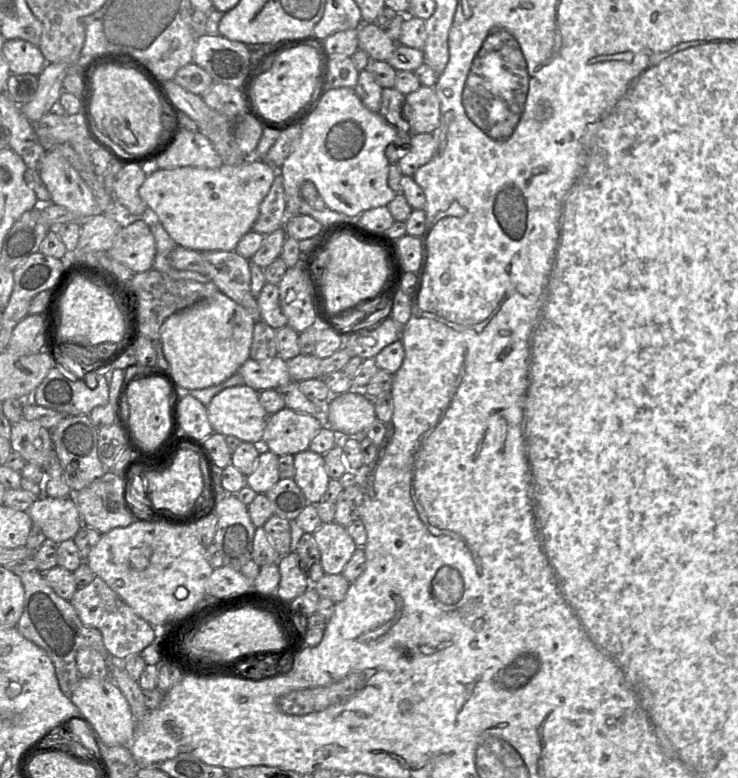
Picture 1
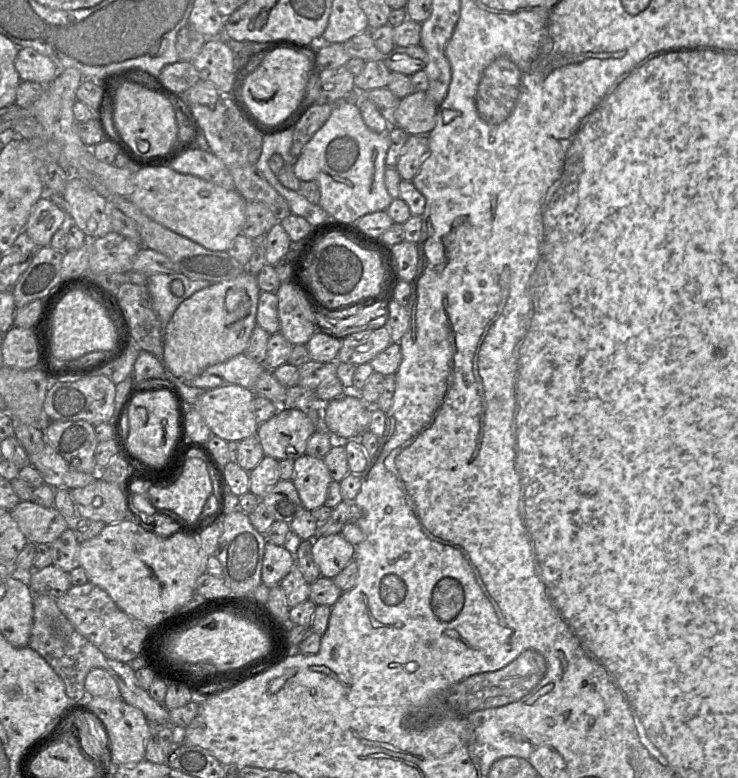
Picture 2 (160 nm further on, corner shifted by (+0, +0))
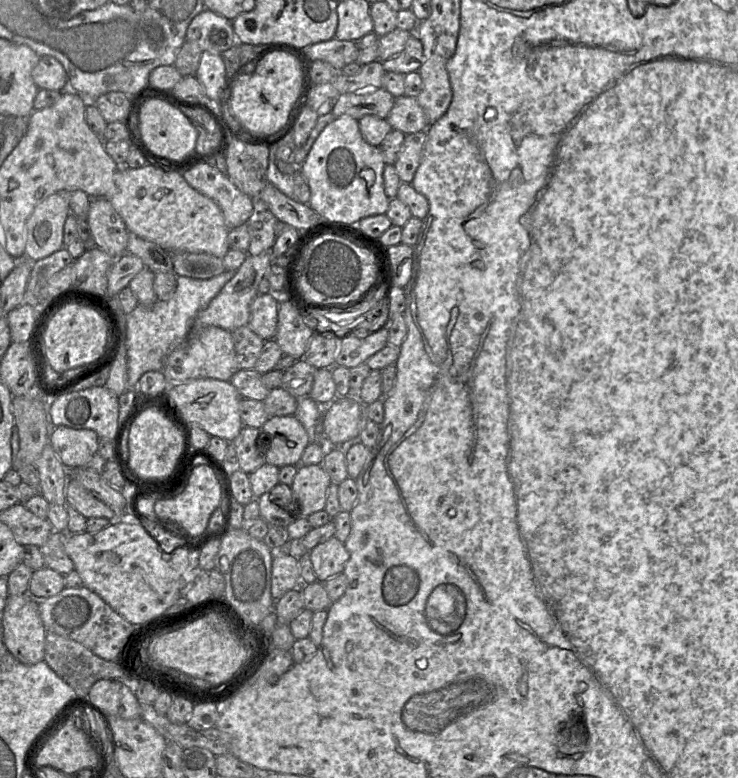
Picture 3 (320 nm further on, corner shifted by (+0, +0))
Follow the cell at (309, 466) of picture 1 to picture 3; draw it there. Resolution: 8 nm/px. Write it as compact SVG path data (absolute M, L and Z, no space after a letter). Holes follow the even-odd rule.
M321 464L296 466L298 470L291 489L294 498L301 503L300 516L308 518L325 509L331 479Z

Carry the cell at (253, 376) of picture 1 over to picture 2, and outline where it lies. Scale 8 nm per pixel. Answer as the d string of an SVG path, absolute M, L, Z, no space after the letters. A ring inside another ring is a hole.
M241 353L225 362L212 365L196 377L184 381L201 389L213 389L225 385L251 388L265 369L267 369L265 364L257 363L245 353Z

